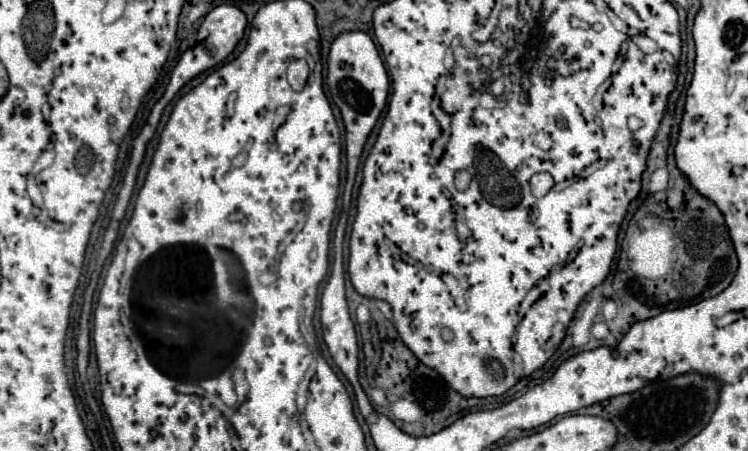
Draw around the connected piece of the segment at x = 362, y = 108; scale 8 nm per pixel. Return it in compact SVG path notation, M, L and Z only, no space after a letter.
M349 31L339 35L329 49L327 57L327 87L333 103L339 107L345 123L345 157L347 157L347 175L353 179L357 165L365 147L365 141L375 127L383 107L389 97L389 73L385 67L375 43L363 31Z

